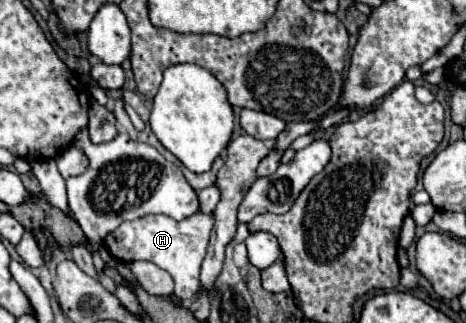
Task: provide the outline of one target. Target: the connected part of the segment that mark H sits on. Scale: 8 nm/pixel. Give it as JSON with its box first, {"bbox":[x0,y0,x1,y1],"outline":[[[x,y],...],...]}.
{"bbox":[107,213,213,301],"outline":[[[205,213],[191,215],[183,221],[169,219],[167,215],[145,215],[141,219],[121,223],[121,227],[117,227],[117,231],[113,231],[107,239],[107,247],[109,253],[121,263],[153,261],[157,267],[165,269],[175,281],[173,295],[181,301],[191,299],[199,291],[199,267],[207,251],[211,227],[213,217]]]}

